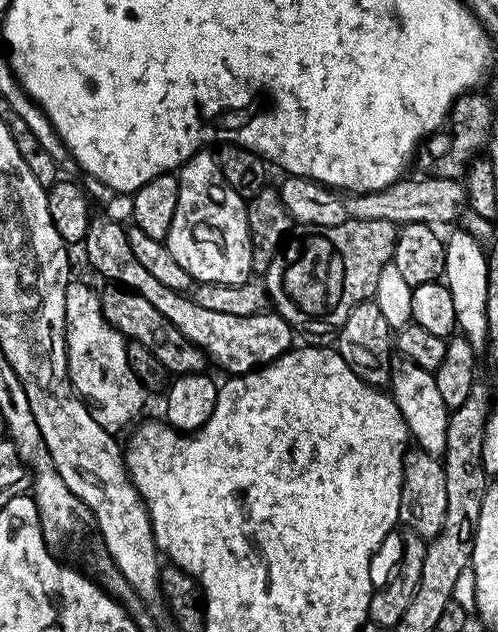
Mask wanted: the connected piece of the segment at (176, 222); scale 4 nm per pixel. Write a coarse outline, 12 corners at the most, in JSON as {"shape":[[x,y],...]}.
{"shape":[[216,153],[177,174],[165,247],[197,282],[253,269],[246,199]]}

